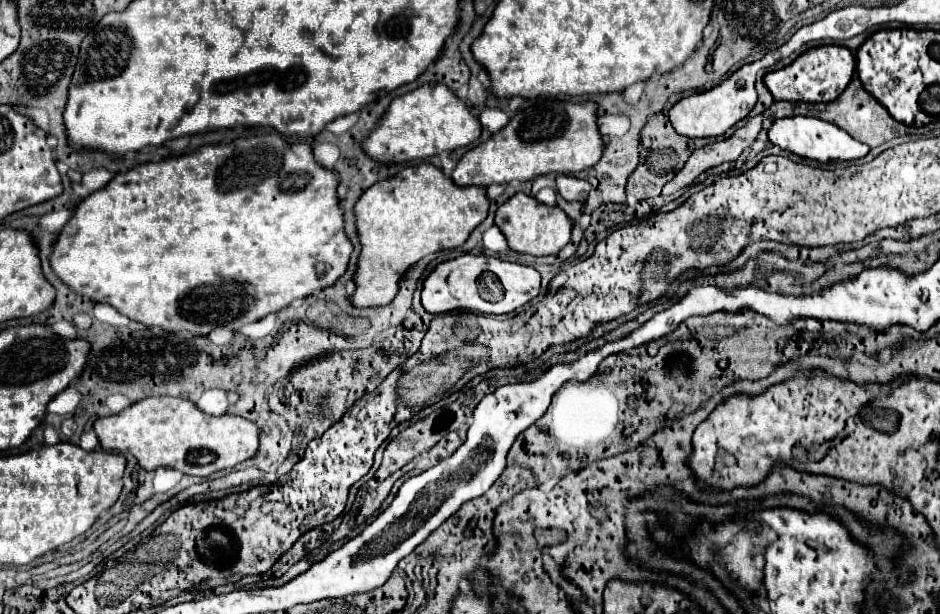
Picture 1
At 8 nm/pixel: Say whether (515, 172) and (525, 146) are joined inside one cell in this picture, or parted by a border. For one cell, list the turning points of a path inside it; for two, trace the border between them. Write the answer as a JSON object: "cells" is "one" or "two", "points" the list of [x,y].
{"cells":"one","points":[[520,170]]}

